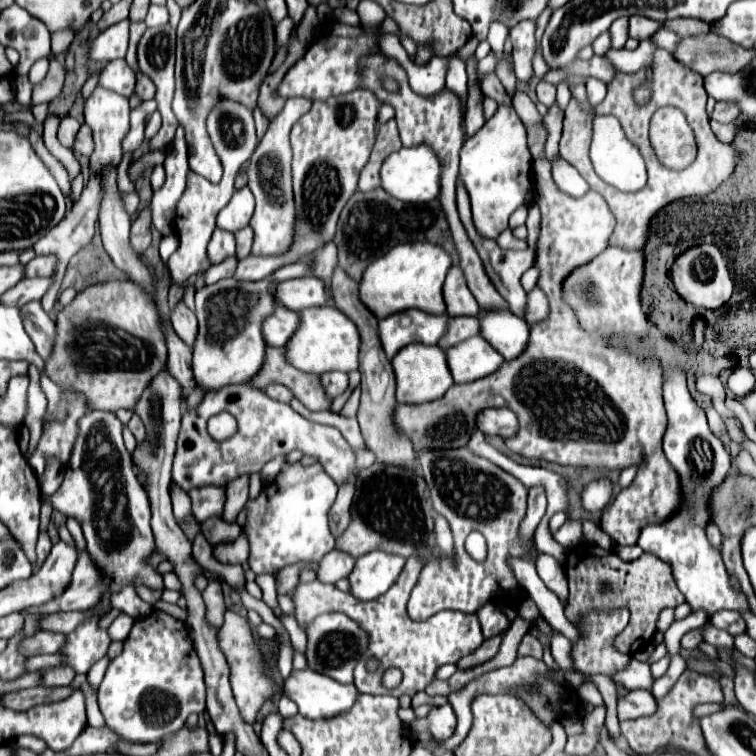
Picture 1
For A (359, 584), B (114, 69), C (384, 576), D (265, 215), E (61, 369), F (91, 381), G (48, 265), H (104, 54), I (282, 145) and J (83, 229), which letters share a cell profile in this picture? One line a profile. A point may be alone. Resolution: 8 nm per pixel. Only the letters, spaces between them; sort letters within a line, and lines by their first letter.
A C
B
D I
E F
G
H
J

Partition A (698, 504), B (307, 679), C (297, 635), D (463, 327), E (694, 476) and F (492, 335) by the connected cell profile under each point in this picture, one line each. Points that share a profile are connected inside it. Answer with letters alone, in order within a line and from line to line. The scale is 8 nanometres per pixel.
A E
B
C
D
F

